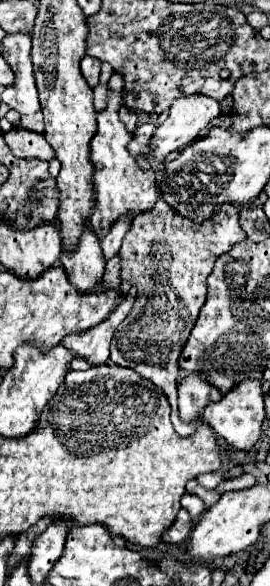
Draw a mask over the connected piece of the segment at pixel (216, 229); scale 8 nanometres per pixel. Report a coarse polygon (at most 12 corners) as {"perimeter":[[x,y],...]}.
{"perimeter":[[160,197],[120,247],[110,361],[164,391],[216,259],[246,239],[240,207],[196,225]]}

